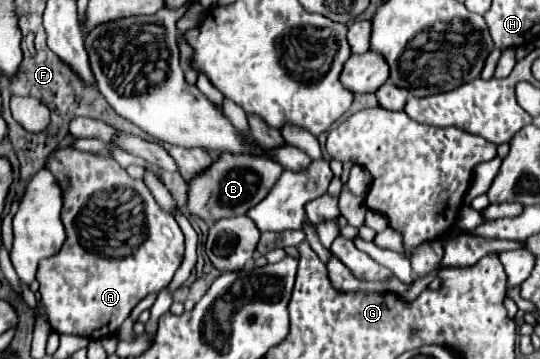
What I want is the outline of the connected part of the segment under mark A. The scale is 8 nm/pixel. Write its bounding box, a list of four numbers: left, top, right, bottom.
[37,149,185,339]

